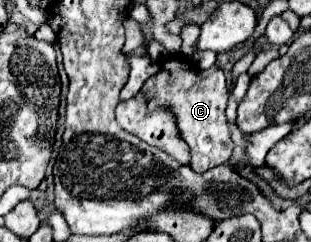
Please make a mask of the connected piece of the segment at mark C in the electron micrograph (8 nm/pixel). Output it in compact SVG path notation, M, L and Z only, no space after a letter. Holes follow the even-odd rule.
M171 54L161 60L161 68L153 74L141 88L143 96L151 96L159 104L159 94L165 94L165 106L173 112L177 120L177 128L181 138L189 144L191 168L195 172L205 172L213 166L223 164L233 154L233 140L229 132L229 124L225 120L225 108L229 100L229 88L225 82L225 74L219 66L211 66L207 70L199 70L189 58L181 54ZM157 80L167 80L167 84L159 84Z

